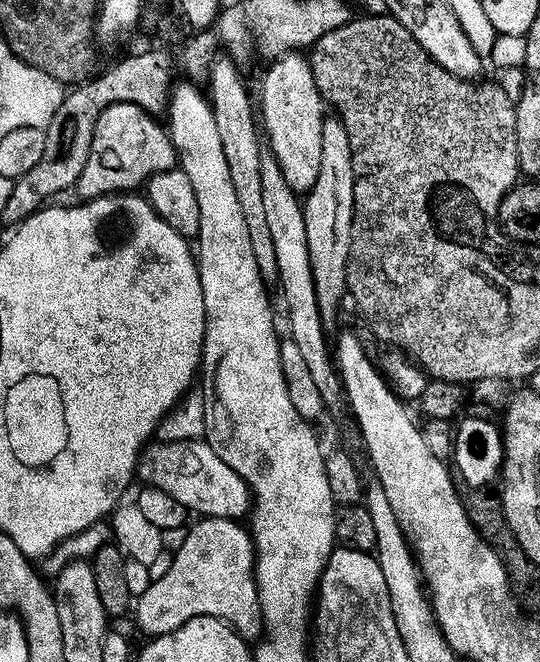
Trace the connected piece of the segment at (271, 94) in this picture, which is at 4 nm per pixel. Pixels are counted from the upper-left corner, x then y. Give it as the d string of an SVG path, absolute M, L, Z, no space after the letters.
M285 54L273 64L276 65L265 74L260 84L258 116L262 121L262 132L268 135L267 147L271 149L289 187L297 194L307 194L314 186L318 165L321 163L326 104L303 55Z

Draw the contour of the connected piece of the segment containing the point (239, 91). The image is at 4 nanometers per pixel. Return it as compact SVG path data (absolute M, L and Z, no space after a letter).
M228 54L216 55L209 63L209 75L206 83L212 98L212 116L210 123L218 126L218 138L222 142L222 154L226 154L226 166L230 166L230 182L234 182L234 194L238 194L238 206L242 206L242 214L246 218L246 230L250 230L250 246L254 246L254 258L258 258L258 270L263 274L265 281L272 282L277 279L276 255L274 242L270 238L270 226L266 226L266 209L262 206L262 185L259 174L259 152L262 149L258 143L258 120L254 113L254 102L248 98L246 88L240 78L236 66L237 61Z

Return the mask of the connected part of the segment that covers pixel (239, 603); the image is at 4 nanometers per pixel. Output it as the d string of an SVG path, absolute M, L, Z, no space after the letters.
M206 516L196 521L198 522L192 529L189 527L183 533L184 541L175 546L170 570L162 578L151 581L149 588L140 597L135 597L137 626L145 632L145 637L151 638L178 630L178 626L190 622L190 618L209 616L223 620L242 639L249 642L259 641L262 636L262 621L256 593L256 550L252 547L251 531L243 523L226 517Z

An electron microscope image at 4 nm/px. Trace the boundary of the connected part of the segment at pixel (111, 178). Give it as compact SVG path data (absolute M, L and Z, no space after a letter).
M114 102L110 106L106 106L106 110L102 110L102 114L98 114L98 118L94 122L94 130L90 134L89 142L86 144L86 155L83 157L81 166L80 166L80 176L76 180L74 185L74 192L77 192L77 197L83 198L84 200L93 200L97 196L105 196L108 193L131 193L133 190L139 189L140 184L143 185L147 180L151 178L154 174L159 172L165 172L171 168L177 167L178 157L176 155L176 145L172 142L172 137L166 131L165 125L164 128L162 125L156 122L157 117L153 113L142 110L137 104L131 104L130 102Z

